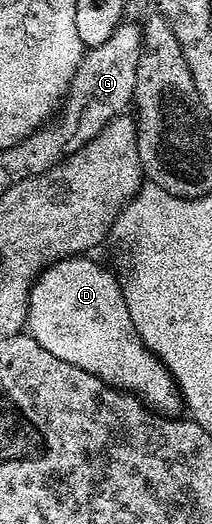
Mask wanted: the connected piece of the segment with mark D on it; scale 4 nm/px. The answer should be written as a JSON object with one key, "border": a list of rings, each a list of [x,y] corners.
{"border":[[[84,254],[50,262],[29,289],[28,334],[33,336],[47,353],[66,359],[79,369],[87,369],[95,377],[119,391],[137,396],[146,407],[170,417],[182,410],[181,392],[173,374],[156,355],[145,348],[137,335],[121,292],[121,281],[105,267],[100,267]]]}

